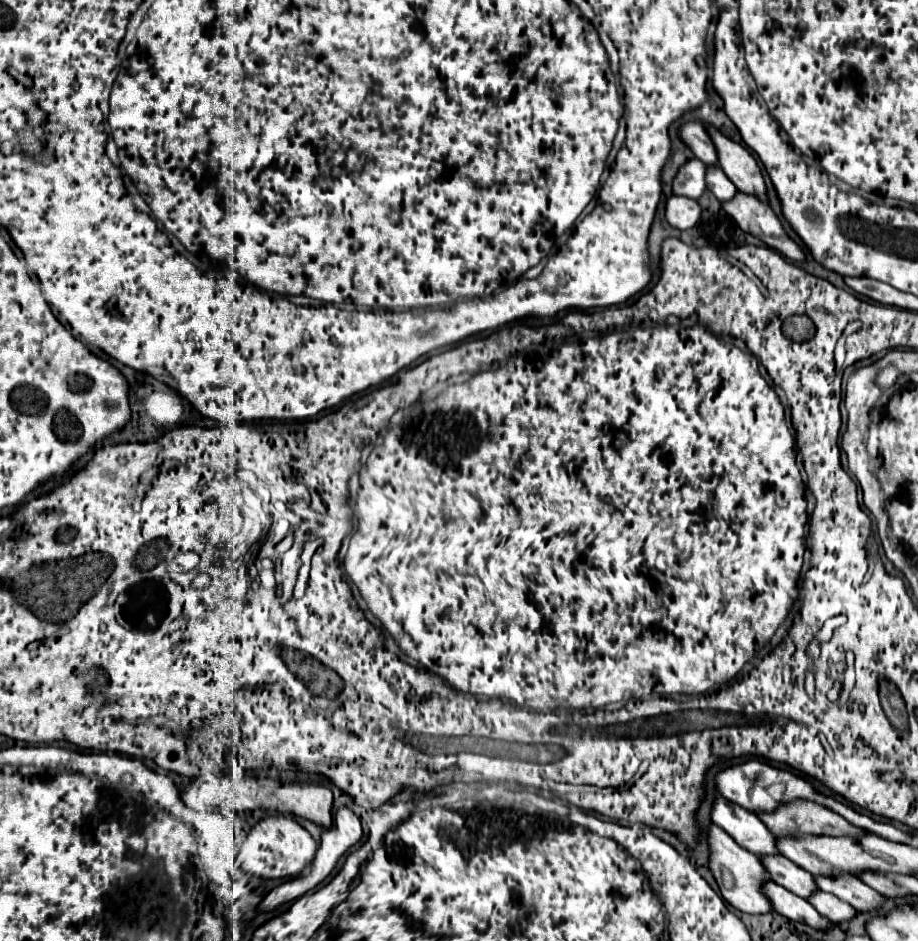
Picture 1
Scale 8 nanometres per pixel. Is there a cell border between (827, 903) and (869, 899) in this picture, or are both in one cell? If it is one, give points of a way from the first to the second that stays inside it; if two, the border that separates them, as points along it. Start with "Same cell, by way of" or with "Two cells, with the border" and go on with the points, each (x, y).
Two cells, with the border (818, 889), (835, 894), (837, 898), (853, 906), (856, 911)

